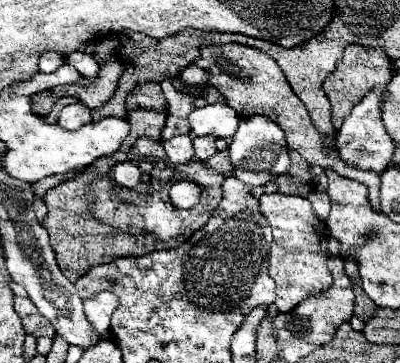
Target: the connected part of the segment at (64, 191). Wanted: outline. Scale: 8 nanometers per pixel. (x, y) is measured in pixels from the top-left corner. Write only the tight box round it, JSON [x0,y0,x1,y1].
[44,157,156,283]

